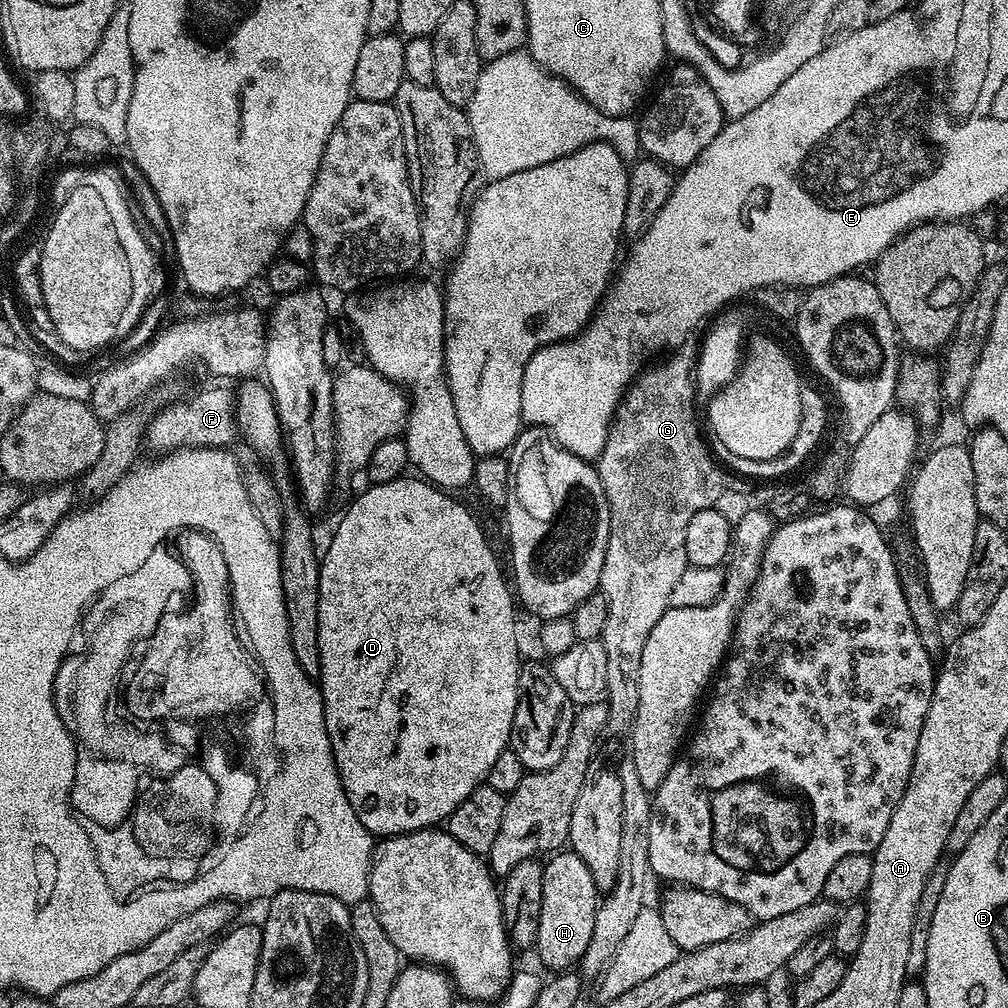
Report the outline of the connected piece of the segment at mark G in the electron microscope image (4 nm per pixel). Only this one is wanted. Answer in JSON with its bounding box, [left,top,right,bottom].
[595,342,726,741]

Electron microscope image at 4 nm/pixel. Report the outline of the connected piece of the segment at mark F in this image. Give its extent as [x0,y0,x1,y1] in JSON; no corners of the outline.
[146,388,237,454]

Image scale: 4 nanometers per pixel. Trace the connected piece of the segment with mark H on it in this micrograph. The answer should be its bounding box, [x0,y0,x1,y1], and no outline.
[534,850,598,973]

